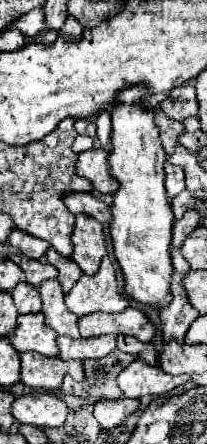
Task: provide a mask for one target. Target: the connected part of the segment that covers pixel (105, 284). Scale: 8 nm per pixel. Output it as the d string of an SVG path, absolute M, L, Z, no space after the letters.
M104 256L100 270L94 276L80 276L66 294L66 306L76 316L90 312L122 312L128 308L128 298L118 292L116 272L108 256Z

